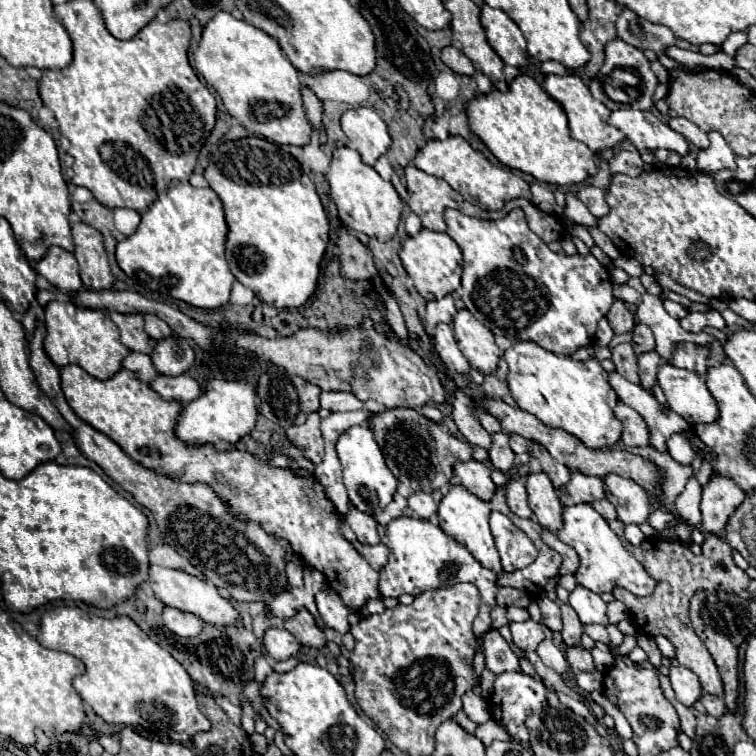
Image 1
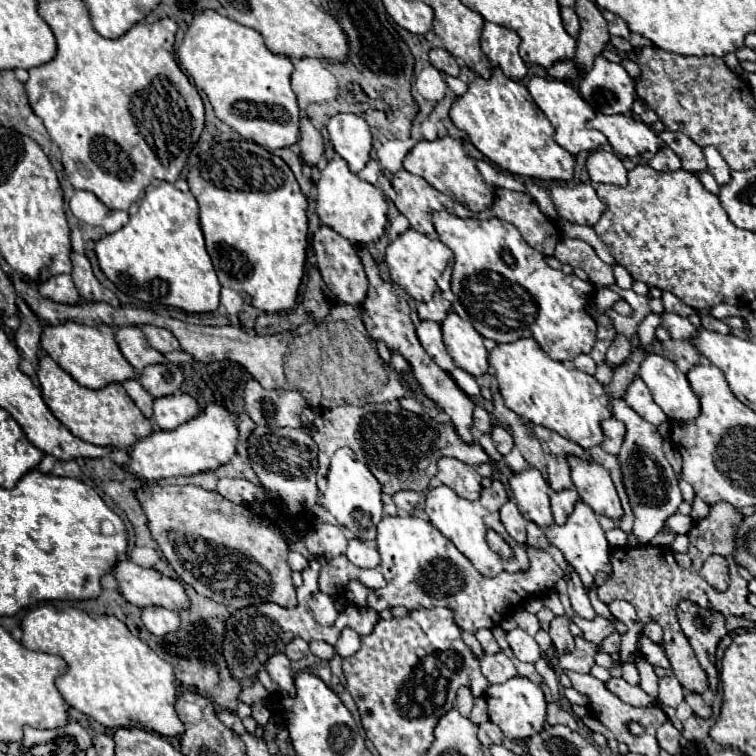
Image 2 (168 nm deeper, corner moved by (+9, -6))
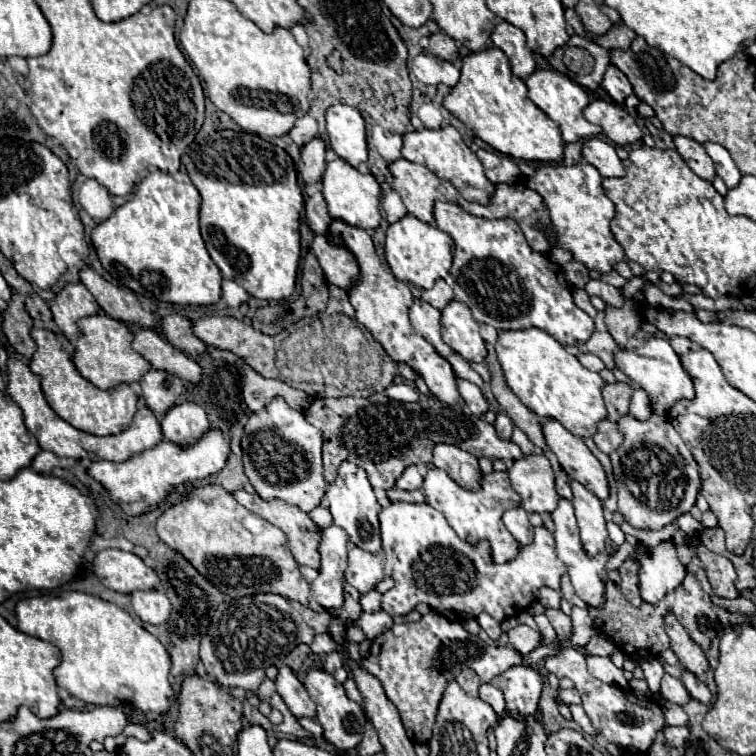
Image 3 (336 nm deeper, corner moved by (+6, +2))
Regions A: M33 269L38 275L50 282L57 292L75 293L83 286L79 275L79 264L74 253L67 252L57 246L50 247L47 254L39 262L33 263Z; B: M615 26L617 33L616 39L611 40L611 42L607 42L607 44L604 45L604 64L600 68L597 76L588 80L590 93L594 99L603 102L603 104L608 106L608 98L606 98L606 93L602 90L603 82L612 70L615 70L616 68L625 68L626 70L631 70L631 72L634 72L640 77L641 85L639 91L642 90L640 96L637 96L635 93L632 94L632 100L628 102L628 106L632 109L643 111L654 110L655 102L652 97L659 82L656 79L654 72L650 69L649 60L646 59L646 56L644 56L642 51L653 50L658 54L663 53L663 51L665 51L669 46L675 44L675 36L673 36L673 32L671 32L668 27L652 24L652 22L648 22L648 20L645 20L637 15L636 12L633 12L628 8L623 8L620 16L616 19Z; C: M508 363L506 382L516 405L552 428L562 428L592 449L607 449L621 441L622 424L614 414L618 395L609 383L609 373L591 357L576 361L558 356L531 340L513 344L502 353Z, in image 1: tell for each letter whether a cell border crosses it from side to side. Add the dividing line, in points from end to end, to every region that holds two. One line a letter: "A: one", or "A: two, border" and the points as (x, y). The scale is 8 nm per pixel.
A: one
B: two, border (617, 37), (634, 45), (641, 51)
C: one

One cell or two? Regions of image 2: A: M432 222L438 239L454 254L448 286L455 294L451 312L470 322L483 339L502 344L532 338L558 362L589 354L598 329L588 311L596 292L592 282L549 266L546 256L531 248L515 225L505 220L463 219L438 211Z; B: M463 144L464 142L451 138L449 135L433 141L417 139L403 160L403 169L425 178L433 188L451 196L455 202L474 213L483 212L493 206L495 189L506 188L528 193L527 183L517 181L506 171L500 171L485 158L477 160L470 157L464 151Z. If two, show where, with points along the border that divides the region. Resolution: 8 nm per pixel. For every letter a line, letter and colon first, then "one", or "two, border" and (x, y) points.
A: one
B: two, border (478, 160), (475, 165), (478, 172), (489, 185), (496, 188)

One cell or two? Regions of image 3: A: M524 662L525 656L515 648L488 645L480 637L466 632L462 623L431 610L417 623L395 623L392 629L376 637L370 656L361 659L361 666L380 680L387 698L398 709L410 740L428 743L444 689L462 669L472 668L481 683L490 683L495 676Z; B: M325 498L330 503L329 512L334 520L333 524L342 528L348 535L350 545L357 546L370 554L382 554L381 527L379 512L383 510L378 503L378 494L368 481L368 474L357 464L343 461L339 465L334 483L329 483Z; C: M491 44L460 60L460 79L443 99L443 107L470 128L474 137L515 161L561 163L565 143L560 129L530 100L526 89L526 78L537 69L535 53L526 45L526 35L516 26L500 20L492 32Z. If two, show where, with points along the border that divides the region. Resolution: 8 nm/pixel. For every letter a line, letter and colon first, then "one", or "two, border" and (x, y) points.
A: one
B: one
C: two, border (491, 45), (496, 46), (506, 56), (511, 72), (524, 81)

